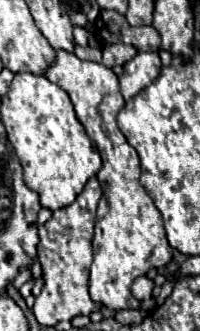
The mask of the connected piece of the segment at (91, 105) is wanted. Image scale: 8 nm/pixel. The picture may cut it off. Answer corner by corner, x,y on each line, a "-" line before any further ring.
56,51
56,61
48,67
46,77
62,87
74,103
76,117
84,125
88,137
96,143
102,157
98,181
102,183
102,199
96,213
94,229
94,263
90,269
90,297
114,311
140,309
140,301
130,293
130,283
146,275
150,267
166,265
172,259
160,211
140,183
140,159
116,125
116,115
124,107
118,91
118,77
102,63
82,61
70,51

